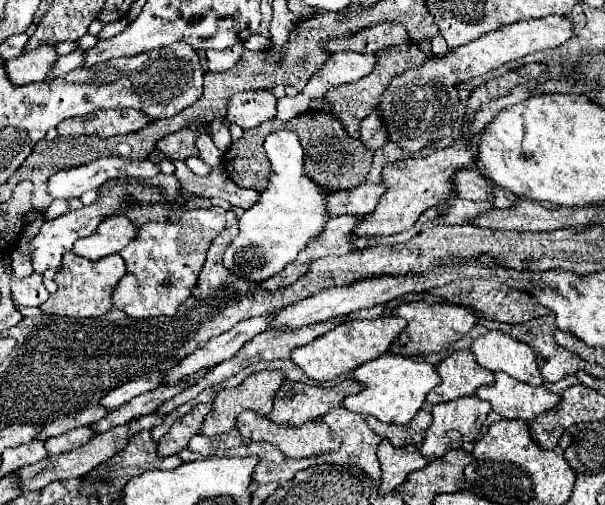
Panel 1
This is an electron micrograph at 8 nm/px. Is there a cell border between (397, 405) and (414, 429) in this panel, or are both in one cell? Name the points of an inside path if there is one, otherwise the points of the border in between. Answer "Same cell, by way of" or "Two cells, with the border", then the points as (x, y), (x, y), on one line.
Two cells, with the border (366, 417), (374, 416), (381, 422), (386, 423), (407, 424), (419, 410), (425, 407)

